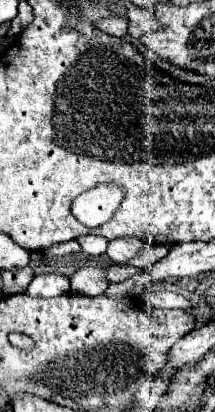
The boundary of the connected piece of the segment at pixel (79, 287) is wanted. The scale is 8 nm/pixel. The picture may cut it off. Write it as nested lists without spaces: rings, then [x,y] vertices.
[[[82,267],[70,277],[70,281],[72,281],[72,291],[74,293],[90,295],[90,297],[102,295],[108,287],[108,281],[104,277],[102,267]]]

